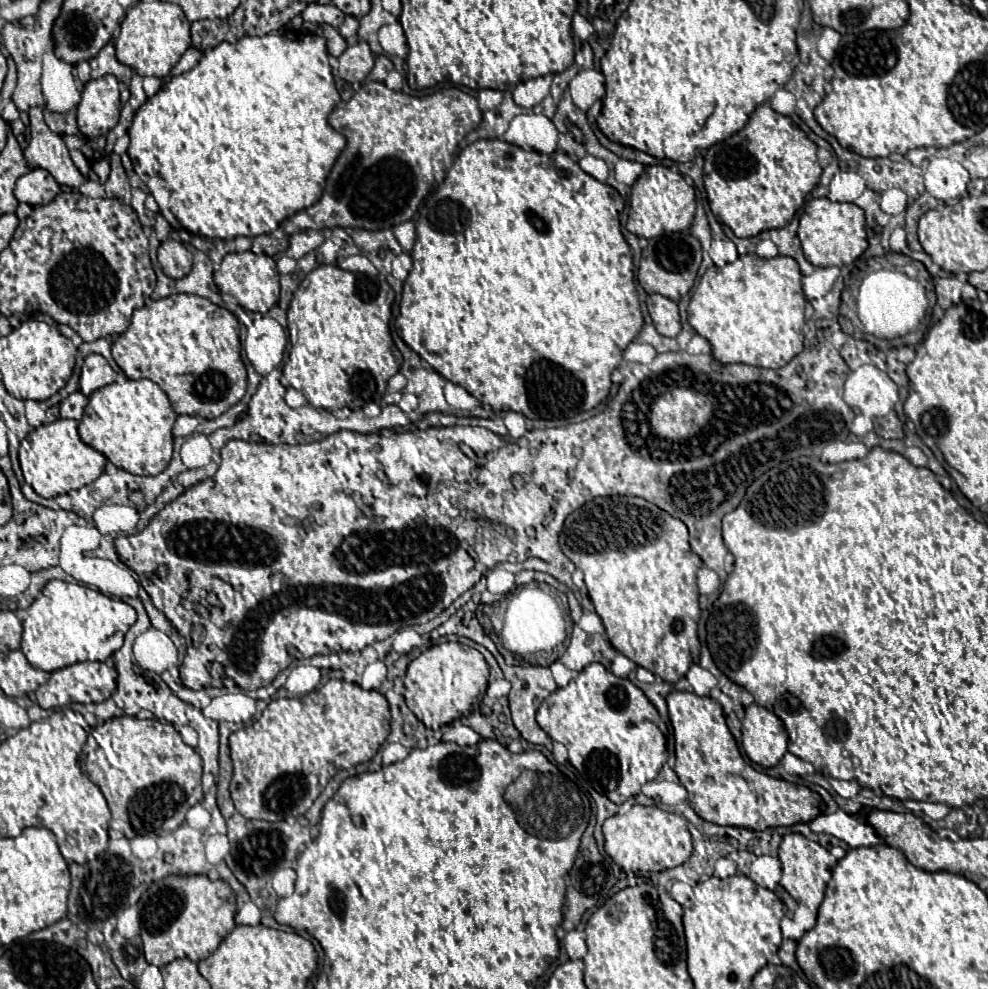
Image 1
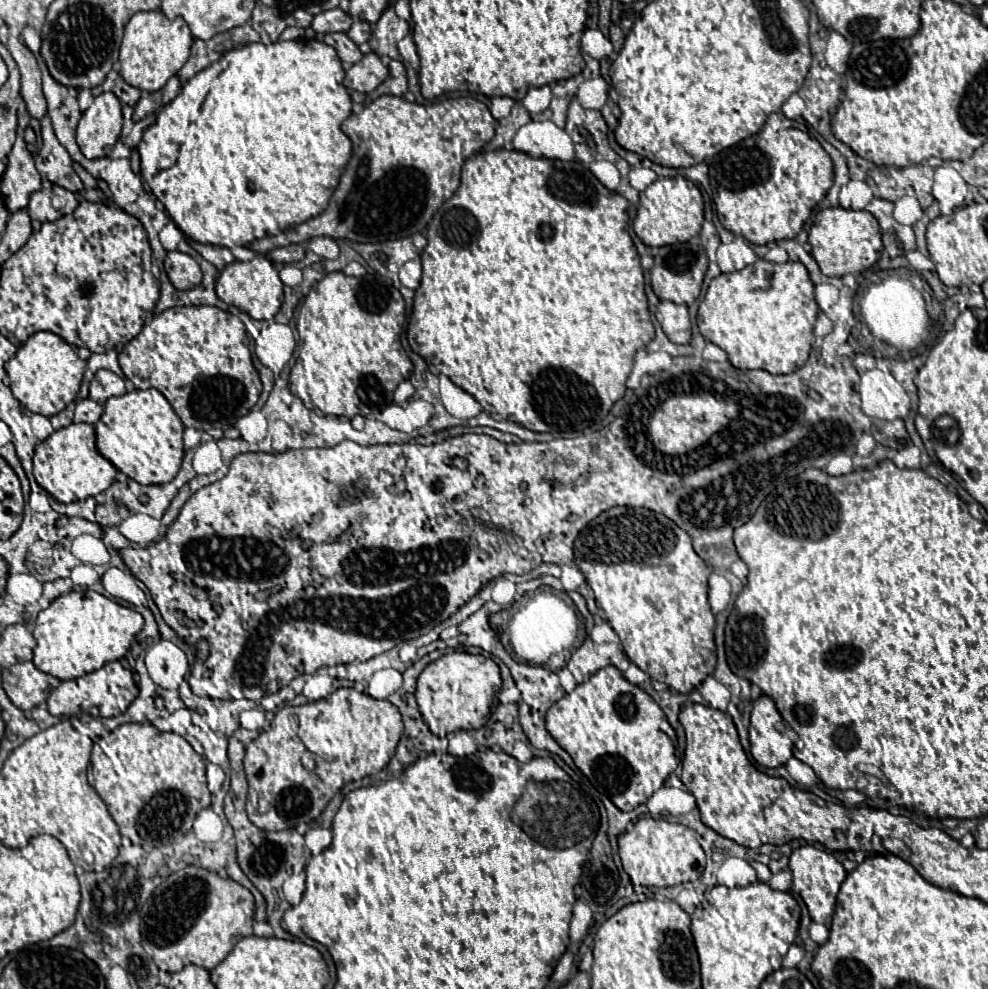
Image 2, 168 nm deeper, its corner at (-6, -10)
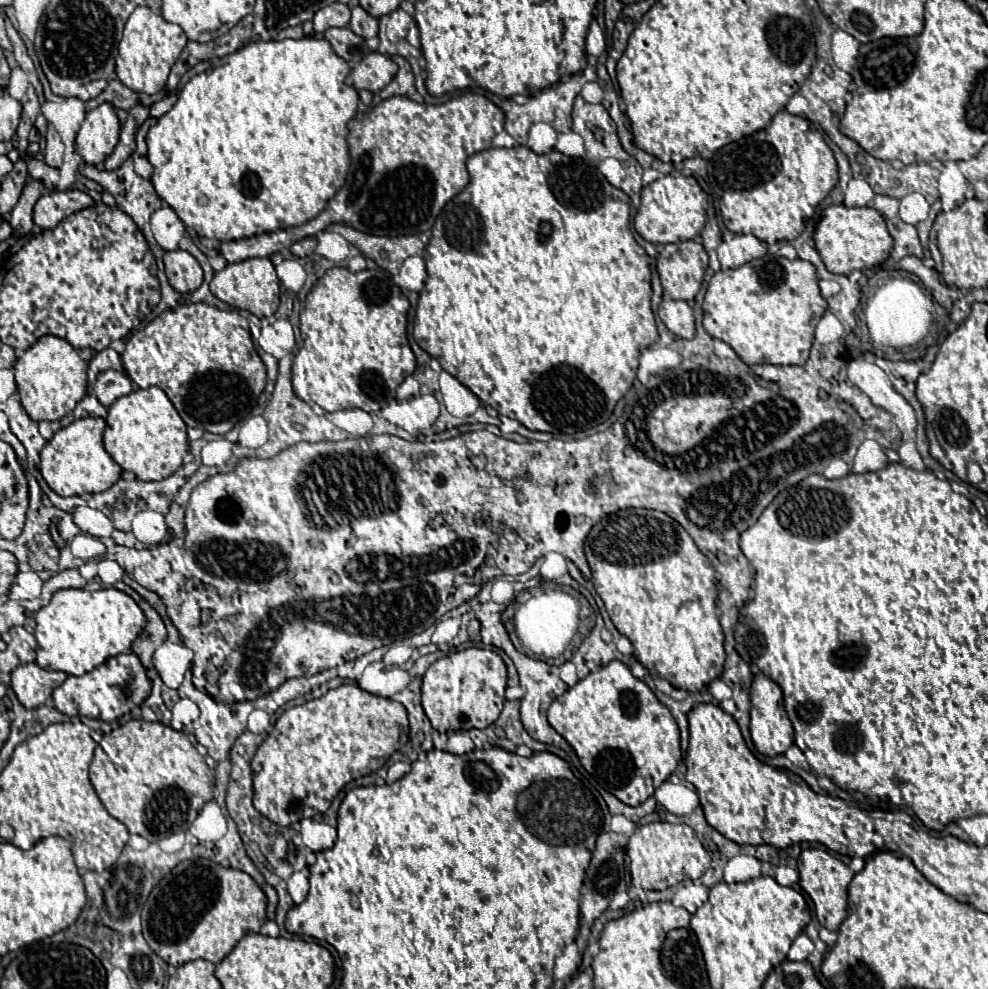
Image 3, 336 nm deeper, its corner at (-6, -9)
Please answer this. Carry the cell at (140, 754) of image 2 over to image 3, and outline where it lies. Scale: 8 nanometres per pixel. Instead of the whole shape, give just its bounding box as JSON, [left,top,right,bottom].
[89,719,214,843]

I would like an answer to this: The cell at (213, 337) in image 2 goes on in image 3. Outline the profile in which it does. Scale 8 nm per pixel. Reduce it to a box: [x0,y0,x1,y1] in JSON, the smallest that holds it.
[120,303,266,433]

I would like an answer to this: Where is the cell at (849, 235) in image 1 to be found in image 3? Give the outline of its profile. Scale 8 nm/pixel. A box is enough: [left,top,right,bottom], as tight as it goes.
[814,205,894,275]

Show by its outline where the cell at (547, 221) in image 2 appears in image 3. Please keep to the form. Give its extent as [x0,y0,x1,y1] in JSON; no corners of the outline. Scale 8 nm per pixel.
[414,145,658,435]

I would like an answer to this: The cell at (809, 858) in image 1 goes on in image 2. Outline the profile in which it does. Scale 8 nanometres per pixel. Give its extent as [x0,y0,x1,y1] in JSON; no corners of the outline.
[790,846,846,926]

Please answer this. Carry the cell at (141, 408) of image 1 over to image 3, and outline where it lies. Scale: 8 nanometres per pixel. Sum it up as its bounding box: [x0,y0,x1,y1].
[106,387,190,481]

